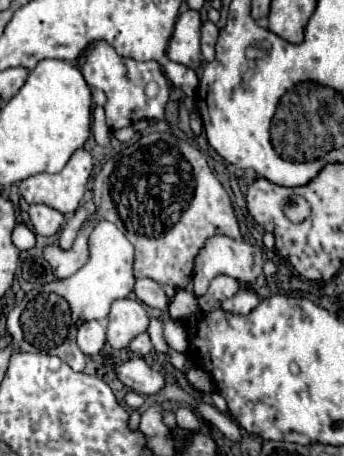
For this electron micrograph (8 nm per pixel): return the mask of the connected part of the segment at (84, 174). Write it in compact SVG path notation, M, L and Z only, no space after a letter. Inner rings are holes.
M77 149L61 173L39 173L19 183L21 197L31 203L49 205L61 213L73 213L85 193L93 161L85 149Z

